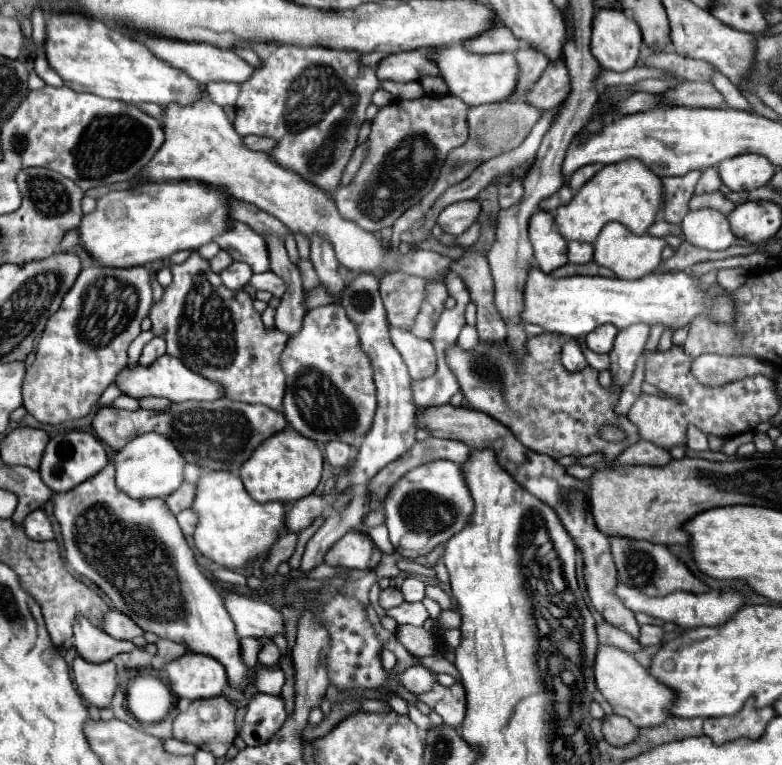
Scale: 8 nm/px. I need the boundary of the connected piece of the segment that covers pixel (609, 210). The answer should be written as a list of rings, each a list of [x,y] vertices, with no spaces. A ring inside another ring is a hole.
[[[628,160],[604,166],[594,178],[590,178],[572,198],[568,206],[556,210],[558,232],[570,242],[594,242],[600,228],[608,222],[624,224],[632,234],[642,236],[646,228],[656,222],[656,214],[662,204],[662,180],[652,174],[642,162]]]

